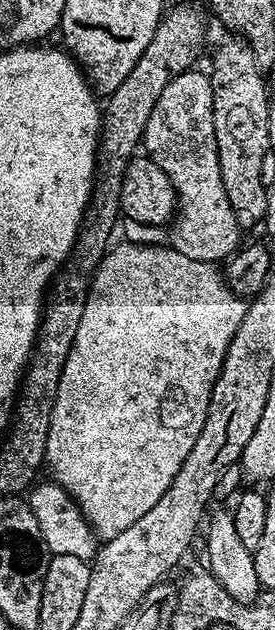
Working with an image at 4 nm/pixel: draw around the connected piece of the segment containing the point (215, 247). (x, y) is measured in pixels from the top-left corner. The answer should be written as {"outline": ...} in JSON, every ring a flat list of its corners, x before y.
{"outline":[[188,68,184,75,167,78,146,122,142,149,169,176,182,204,182,213,184,209,184,219,174,241,176,250,195,261,221,263,241,248,241,218,223,186,215,143,211,79,207,72,198,70]]}

